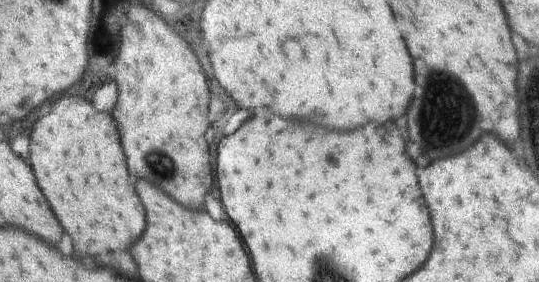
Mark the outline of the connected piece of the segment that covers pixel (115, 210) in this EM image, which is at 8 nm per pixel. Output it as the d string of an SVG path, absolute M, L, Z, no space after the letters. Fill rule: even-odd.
M67 97L59 101L55 109L37 123L33 133L31 163L33 163L33 169L37 169L37 179L41 181L41 187L45 189L45 195L49 197L53 209L57 209L61 223L77 239L77 253L91 254L97 263L97 257L101 257L103 253L113 253L113 251L128 253L129 245L143 235L145 223L147 223L145 209L133 185L129 183L125 153L121 149L115 123L107 113L99 113L89 101L81 97ZM71 181L77 181L77 201L69 199L69 203L65 203L65 183L71 183Z

